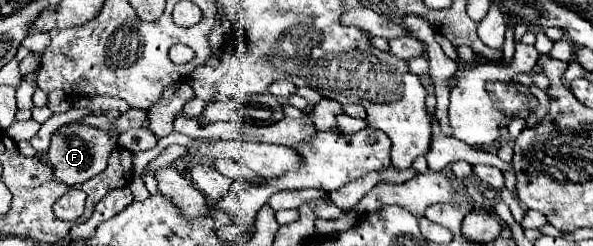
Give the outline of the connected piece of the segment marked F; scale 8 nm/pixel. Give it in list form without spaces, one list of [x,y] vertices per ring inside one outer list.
[[[71,124],[63,128],[65,134],[53,136],[51,146],[47,152],[47,162],[53,168],[53,178],[55,182],[63,182],[67,186],[75,186],[79,182],[85,182],[99,172],[107,168],[111,152],[119,146],[105,130],[97,130],[91,126],[81,126],[81,124]]]

